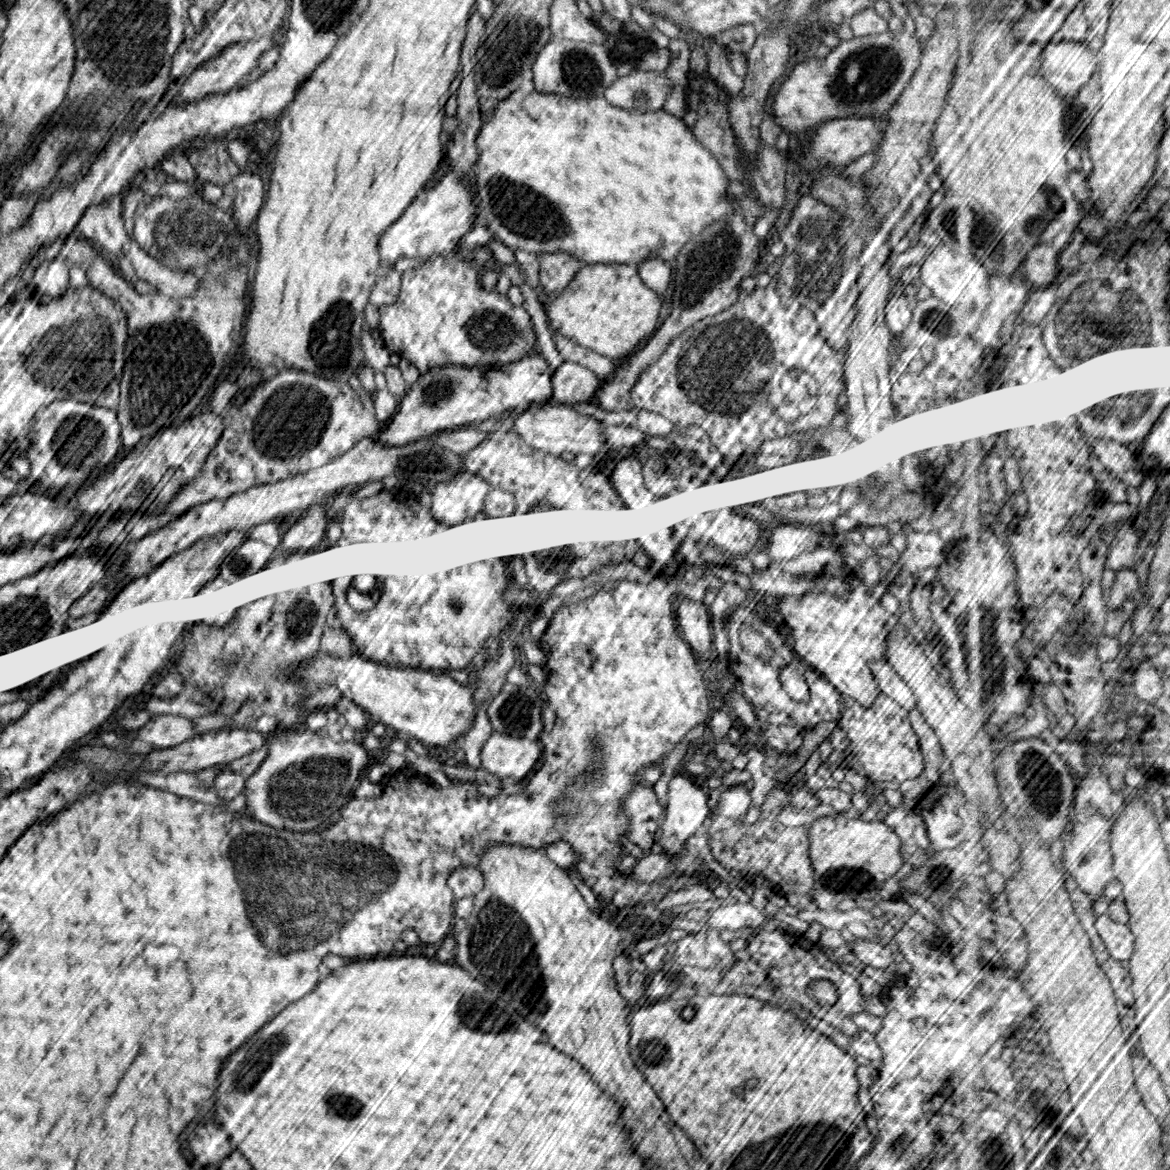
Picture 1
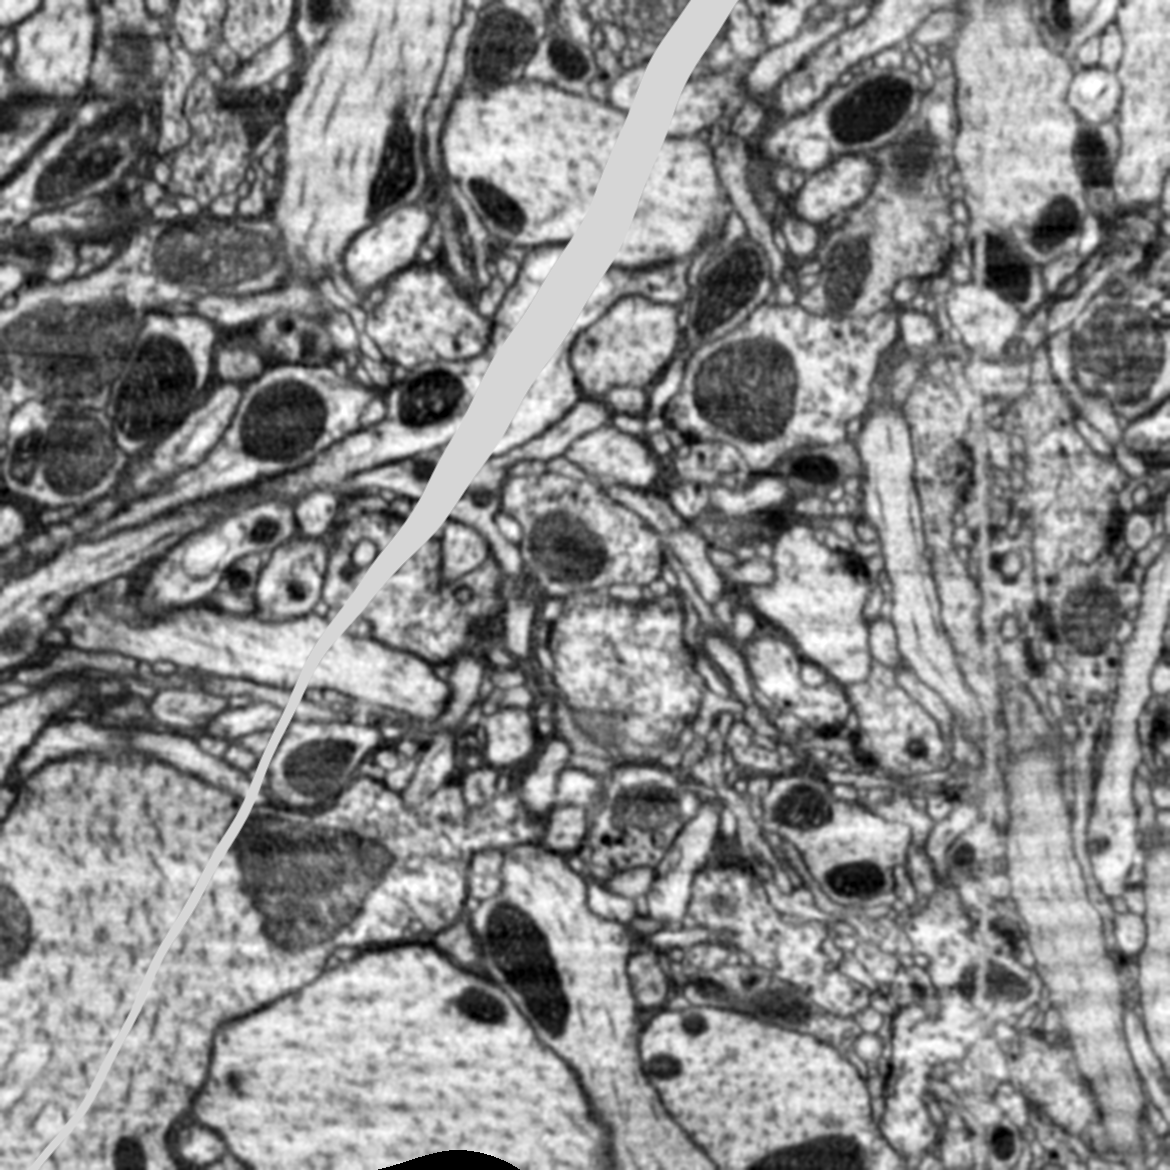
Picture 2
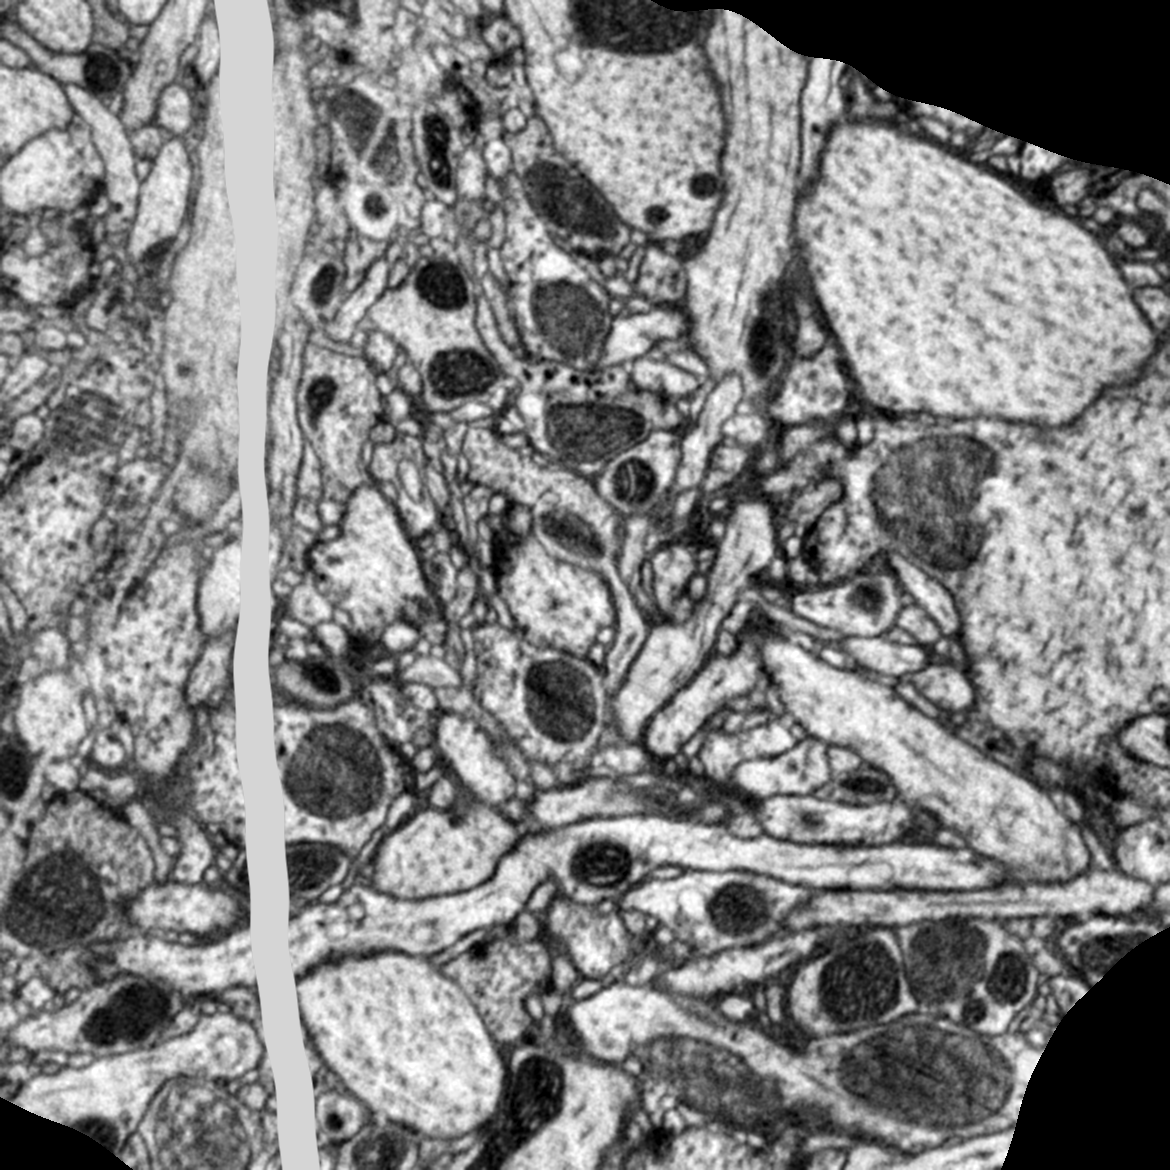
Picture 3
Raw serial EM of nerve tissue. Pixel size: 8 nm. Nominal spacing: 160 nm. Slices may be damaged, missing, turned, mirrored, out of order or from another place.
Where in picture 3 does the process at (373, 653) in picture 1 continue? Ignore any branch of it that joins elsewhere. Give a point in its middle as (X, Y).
(719, 753)

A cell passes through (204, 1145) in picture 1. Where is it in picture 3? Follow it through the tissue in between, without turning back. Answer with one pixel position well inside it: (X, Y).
(1160, 306)

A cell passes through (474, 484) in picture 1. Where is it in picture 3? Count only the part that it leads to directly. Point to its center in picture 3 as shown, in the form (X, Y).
(738, 682)

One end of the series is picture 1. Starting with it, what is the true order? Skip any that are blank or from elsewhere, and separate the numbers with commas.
1, 2, 3

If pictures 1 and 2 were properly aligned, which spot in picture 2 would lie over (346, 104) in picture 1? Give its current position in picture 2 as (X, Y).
(335, 113)

